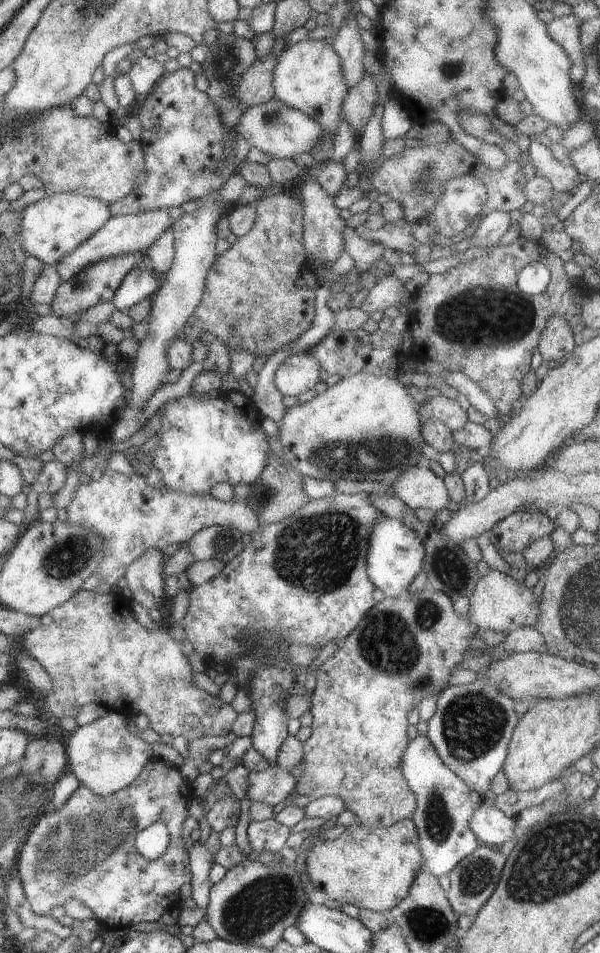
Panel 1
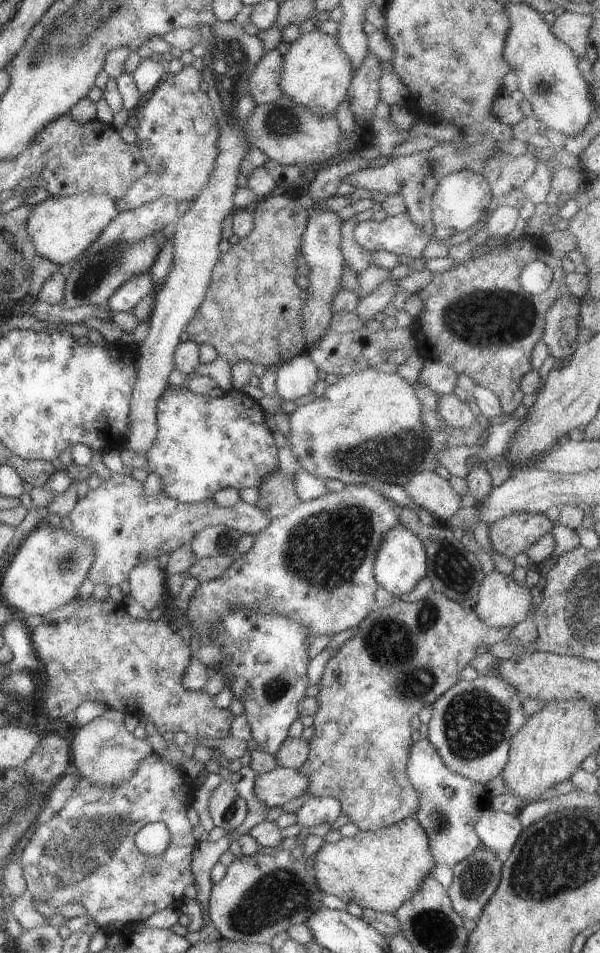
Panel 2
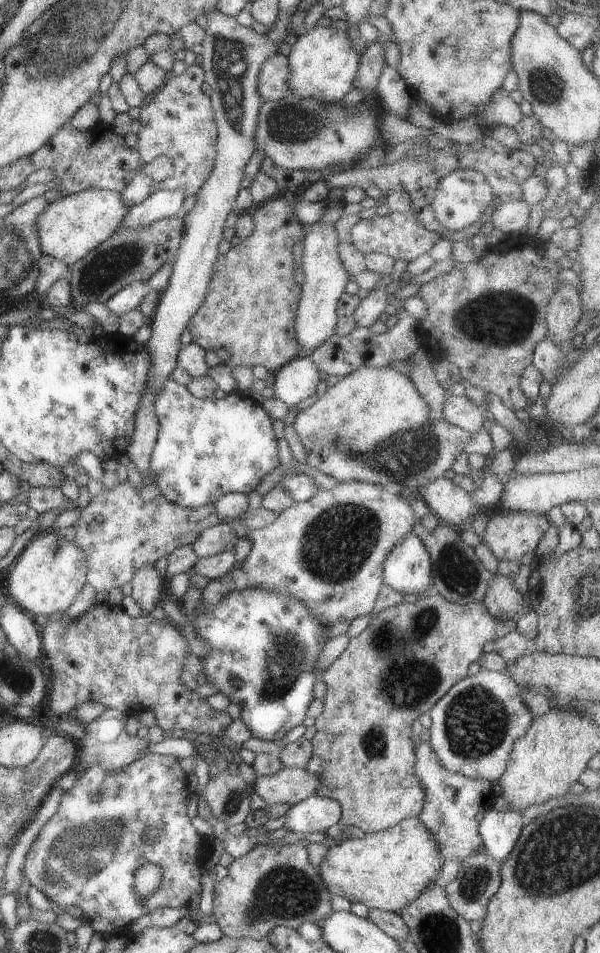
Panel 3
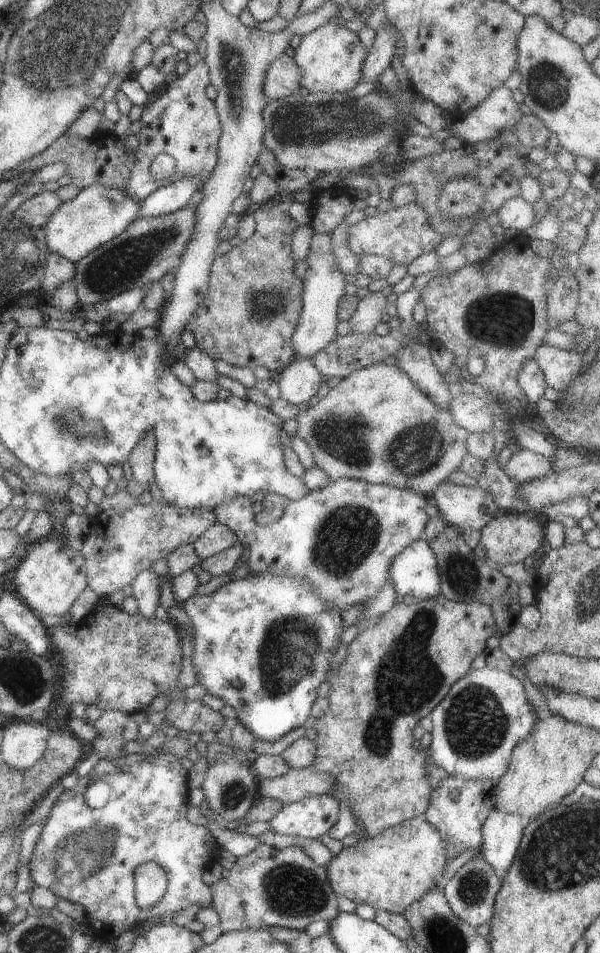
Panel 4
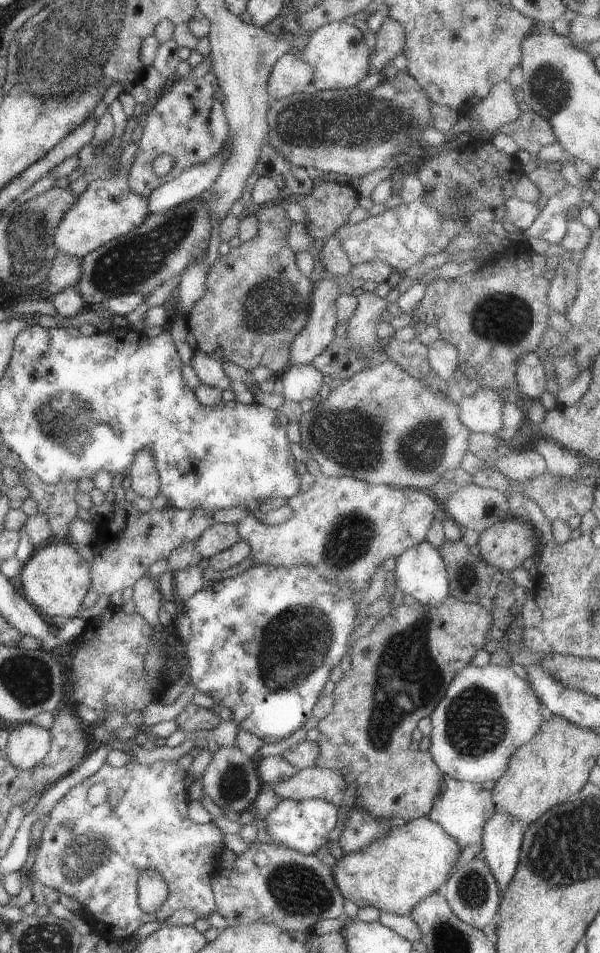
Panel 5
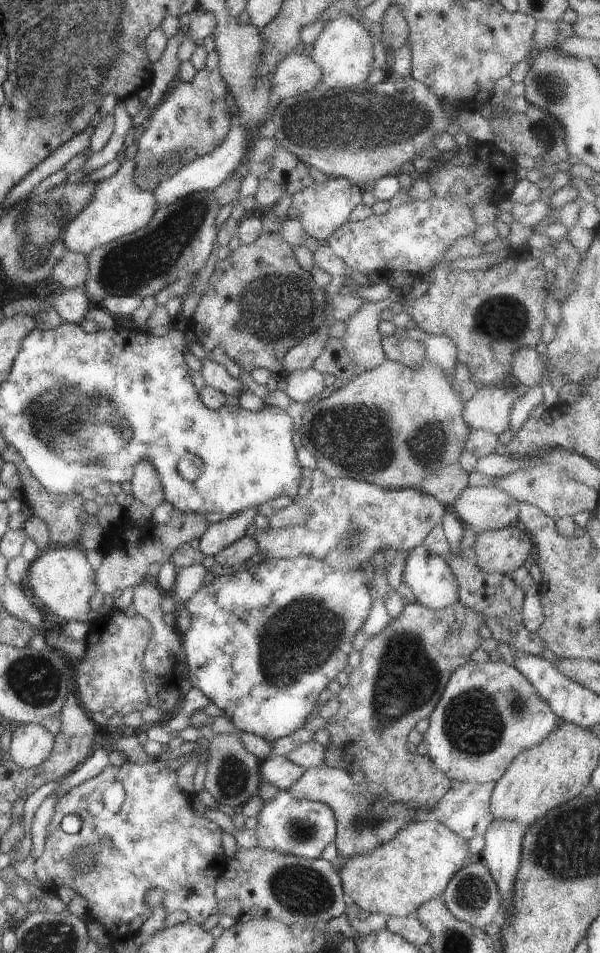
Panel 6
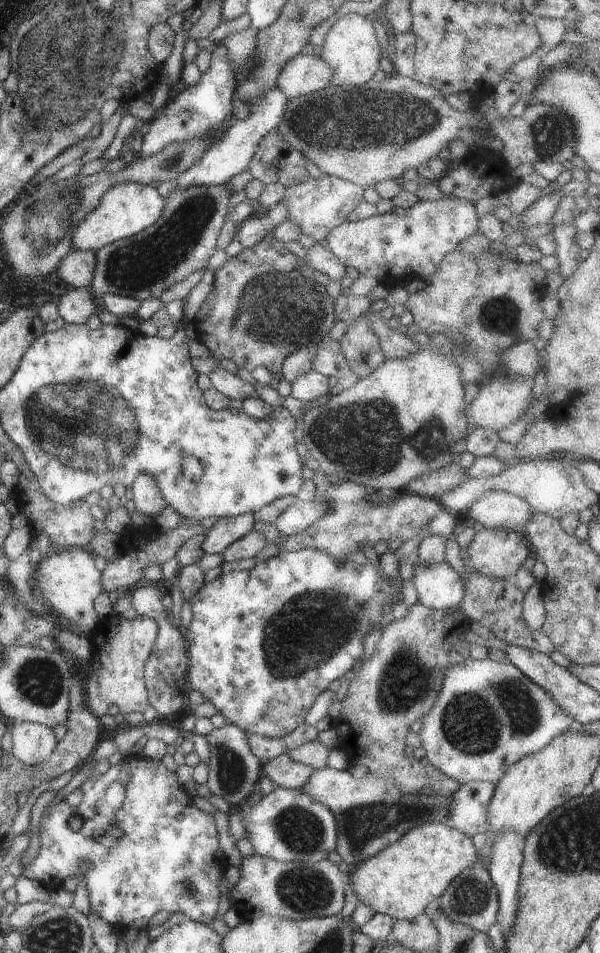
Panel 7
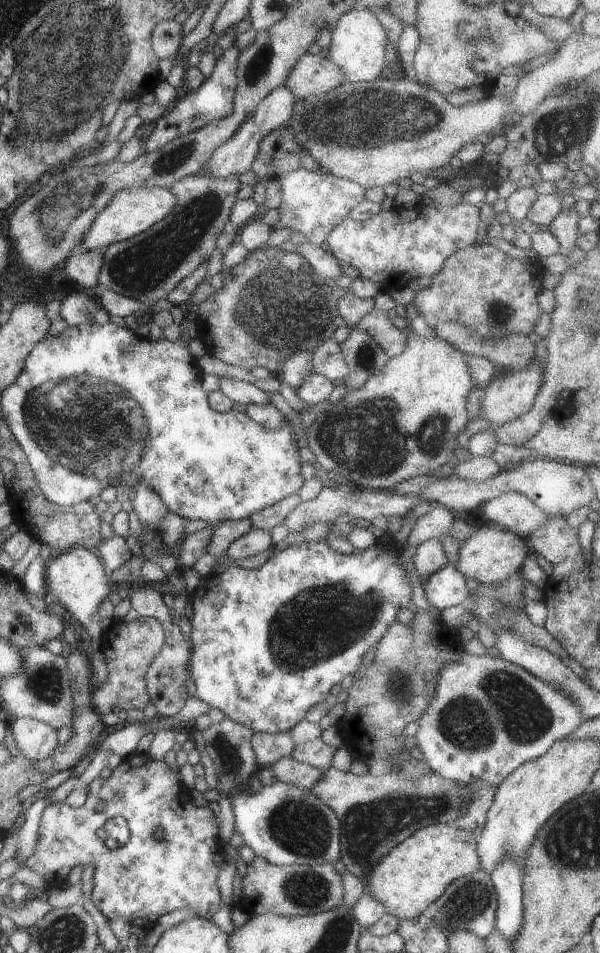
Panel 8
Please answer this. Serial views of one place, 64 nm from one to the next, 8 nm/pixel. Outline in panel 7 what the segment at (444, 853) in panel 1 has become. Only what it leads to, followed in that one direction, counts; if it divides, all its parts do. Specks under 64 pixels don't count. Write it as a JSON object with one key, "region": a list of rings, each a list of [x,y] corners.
{"region":[[[472,781],[462,784],[452,794],[448,816],[440,818],[440,823],[456,828],[470,837],[486,834],[490,826],[488,808],[494,790],[495,785],[492,782]]]}

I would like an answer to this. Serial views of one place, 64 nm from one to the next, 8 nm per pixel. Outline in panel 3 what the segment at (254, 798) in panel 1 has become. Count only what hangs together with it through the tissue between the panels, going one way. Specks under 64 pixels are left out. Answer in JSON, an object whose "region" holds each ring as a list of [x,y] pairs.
{"region":[[[284,767],[270,776],[257,776],[255,796],[262,805],[296,804],[315,794],[321,785],[318,775],[306,769]]]}

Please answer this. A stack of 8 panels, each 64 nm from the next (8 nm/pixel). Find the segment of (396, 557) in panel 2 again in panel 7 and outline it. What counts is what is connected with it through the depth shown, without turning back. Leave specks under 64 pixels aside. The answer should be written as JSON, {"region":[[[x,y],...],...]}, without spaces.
{"region":[[[415,562],[414,572],[419,604],[433,610],[460,606],[465,594],[463,578],[447,562],[434,566]]]}

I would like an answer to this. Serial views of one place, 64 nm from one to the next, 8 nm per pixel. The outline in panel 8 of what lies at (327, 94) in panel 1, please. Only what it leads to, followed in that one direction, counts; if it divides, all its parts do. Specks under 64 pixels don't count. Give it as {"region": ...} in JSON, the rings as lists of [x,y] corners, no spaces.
{"region":[[[356,6],[344,14],[338,23],[331,28],[332,42],[330,42],[330,57],[336,66],[342,68],[346,76],[344,82],[361,83],[379,79],[380,73],[390,64],[387,57],[387,30],[378,22],[375,12],[368,8]]]}

